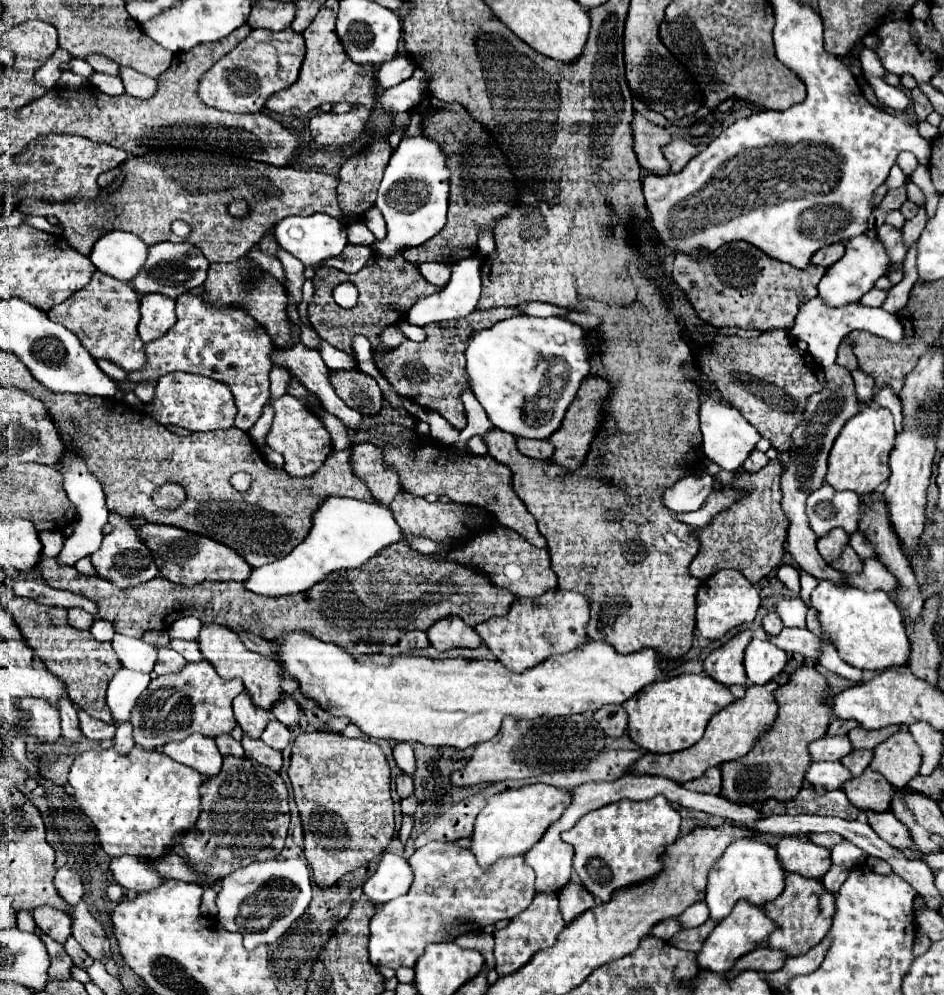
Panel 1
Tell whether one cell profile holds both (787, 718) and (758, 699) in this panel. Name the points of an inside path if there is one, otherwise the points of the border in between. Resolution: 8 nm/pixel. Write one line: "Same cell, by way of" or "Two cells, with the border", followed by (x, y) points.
Two cells, with the border (744, 755), (750, 752), (750, 749), (766, 735), (767, 730), (774, 724), (779, 709), (778, 702), (775, 700), (775, 690), (779, 686)

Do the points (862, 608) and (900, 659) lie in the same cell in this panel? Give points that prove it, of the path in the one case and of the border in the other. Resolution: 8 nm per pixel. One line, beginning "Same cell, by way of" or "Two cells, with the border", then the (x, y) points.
Same cell, by way of (868, 625)

